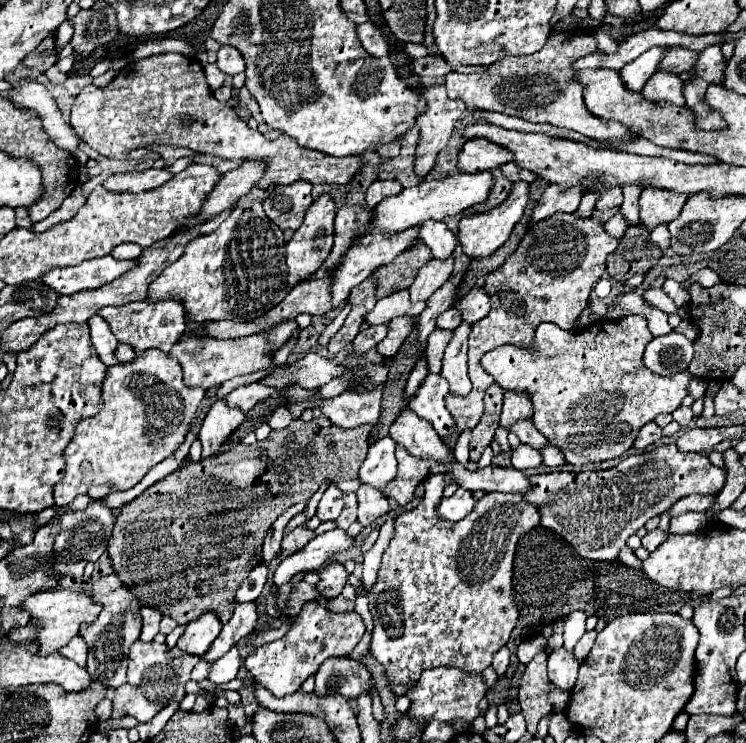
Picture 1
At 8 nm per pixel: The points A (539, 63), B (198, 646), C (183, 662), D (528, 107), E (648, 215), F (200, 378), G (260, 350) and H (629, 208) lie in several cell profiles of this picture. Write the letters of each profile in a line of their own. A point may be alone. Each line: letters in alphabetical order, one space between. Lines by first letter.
A D
B
C
E
F G
H

